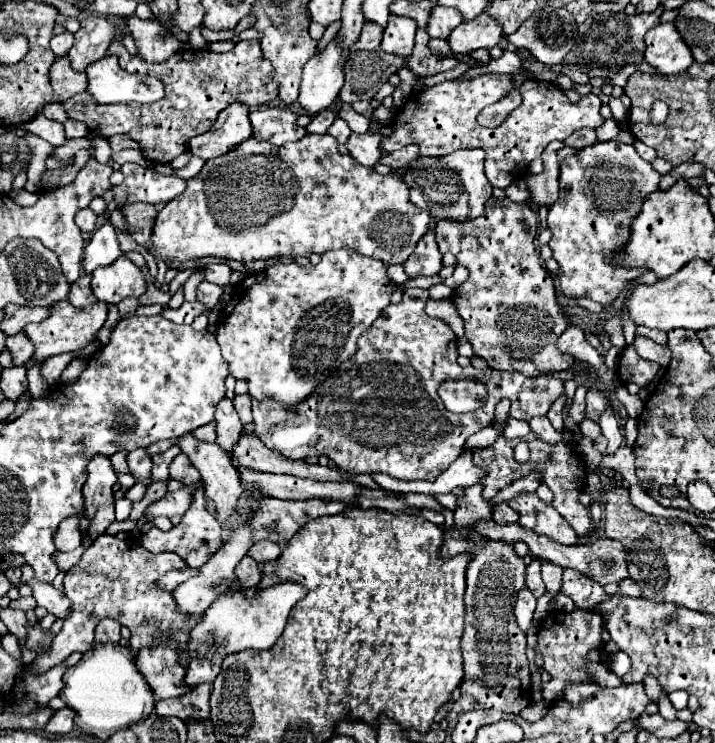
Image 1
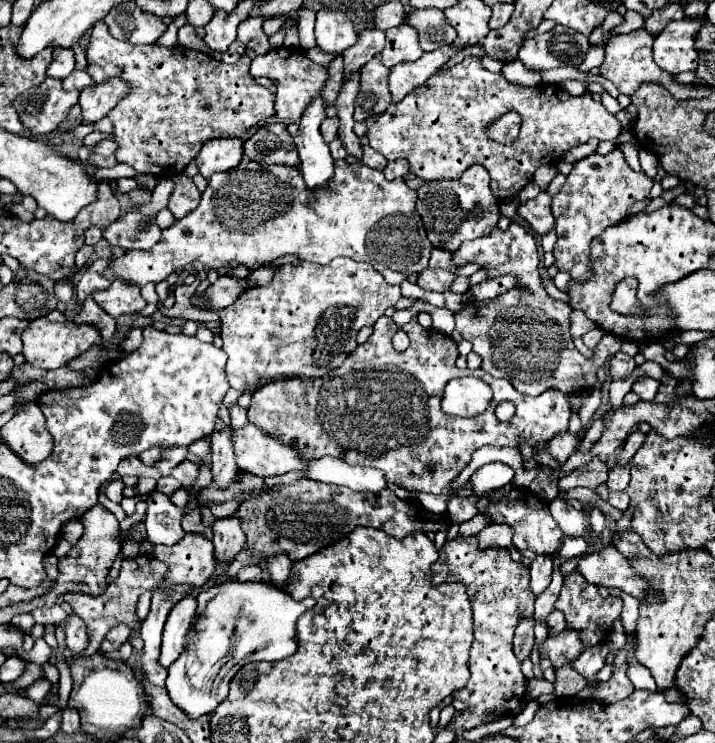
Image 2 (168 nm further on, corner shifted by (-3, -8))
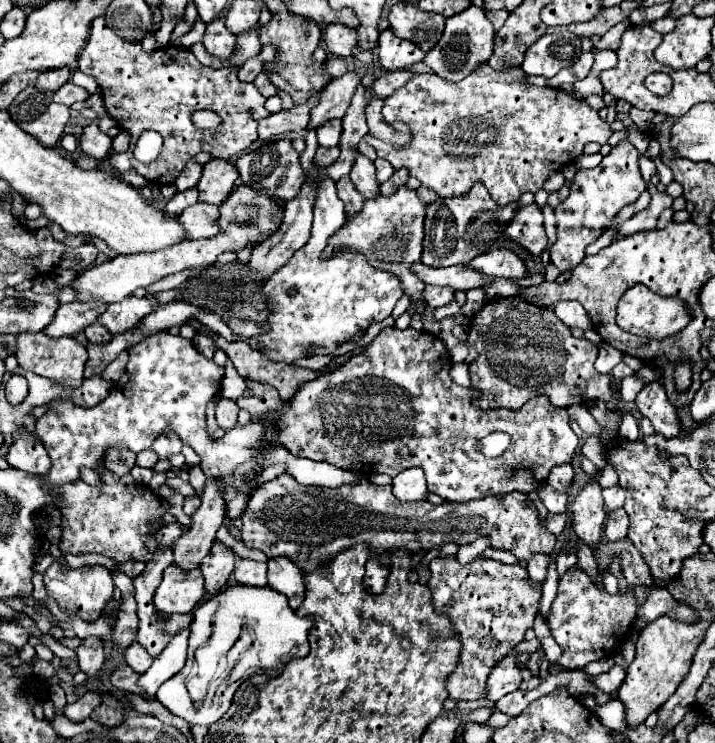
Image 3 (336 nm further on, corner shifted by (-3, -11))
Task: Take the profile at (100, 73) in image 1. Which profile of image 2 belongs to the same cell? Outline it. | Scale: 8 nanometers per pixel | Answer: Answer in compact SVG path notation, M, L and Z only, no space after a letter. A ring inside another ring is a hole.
M119 77L83 89L79 97L79 105L83 109L83 121L95 123L103 119L123 97L127 97L127 93L131 93L131 85L127 85Z

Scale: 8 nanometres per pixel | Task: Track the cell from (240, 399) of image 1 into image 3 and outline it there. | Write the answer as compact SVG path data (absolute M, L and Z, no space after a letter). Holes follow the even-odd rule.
M221 398L217 402L217 410L215 410L215 420L217 420L217 426L223 428L223 430L231 430L237 422L237 414L239 414L239 406L233 402L233 400L227 400L227 398Z

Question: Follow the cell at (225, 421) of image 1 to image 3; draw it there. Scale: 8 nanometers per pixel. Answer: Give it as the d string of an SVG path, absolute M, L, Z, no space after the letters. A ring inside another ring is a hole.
M207 478L201 506L191 516L191 526L171 544L173 564L185 572L199 568L201 560L211 550L215 532L221 528L223 518L225 518L225 504L219 480Z

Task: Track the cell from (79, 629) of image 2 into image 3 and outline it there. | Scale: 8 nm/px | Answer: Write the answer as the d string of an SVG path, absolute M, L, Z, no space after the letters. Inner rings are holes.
M87 638L83 640L83 644L77 648L77 656L79 656L79 668L81 672L87 674L87 678L99 676L99 672L103 670L103 642L99 638Z

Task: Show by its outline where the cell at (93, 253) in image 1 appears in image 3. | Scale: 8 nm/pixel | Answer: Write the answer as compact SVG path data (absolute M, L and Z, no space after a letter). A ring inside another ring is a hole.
M71 302L71 304L59 304L55 318L47 328L43 330L49 338L63 338L63 336L75 336L83 332L87 326L97 322L97 316L107 310L107 304L103 302Z

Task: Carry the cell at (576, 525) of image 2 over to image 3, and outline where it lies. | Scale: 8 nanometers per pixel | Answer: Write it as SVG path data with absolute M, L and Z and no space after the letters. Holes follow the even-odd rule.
M549 514L545 522L547 522L547 530L549 532L561 534L563 528L565 528L565 522L567 522L567 514Z

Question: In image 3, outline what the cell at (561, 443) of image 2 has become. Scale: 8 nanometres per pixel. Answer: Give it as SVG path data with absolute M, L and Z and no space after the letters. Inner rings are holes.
M563 464L563 466L555 466L547 478L547 484L553 486L553 490L557 492L567 492L573 484L573 468L571 464Z

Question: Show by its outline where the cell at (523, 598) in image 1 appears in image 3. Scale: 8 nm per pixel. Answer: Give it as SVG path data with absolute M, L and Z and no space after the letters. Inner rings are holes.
M515 650L505 656L493 670L491 670L491 676L487 680L487 692L485 692L485 698L491 700L491 702L497 702L499 698L503 698L505 694L509 692L515 692L521 684L521 670L517 668L517 662L515 662L517 654Z

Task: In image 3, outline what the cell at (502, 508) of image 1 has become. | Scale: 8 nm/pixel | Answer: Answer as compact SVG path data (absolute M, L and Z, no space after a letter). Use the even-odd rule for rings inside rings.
M483 536L481 540L475 540L475 542L471 542L471 544L459 546L455 558L457 558L461 564L467 564L467 562L473 562L485 548L489 548L489 538L487 538L487 536Z

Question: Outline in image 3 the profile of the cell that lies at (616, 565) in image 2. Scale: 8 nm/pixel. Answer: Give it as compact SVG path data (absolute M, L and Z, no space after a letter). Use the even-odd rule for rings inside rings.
M637 586L635 588L635 596L639 600L639 616L647 618L649 622L657 620L659 616L671 616L679 622L695 622L699 620L695 616L695 610L689 608L687 604L679 604L667 588L643 588L643 586Z

